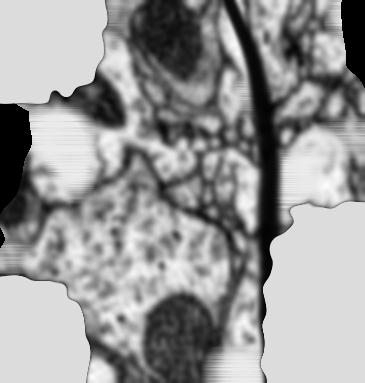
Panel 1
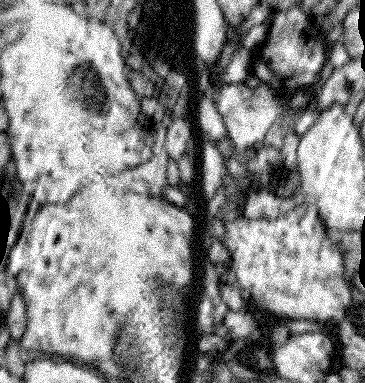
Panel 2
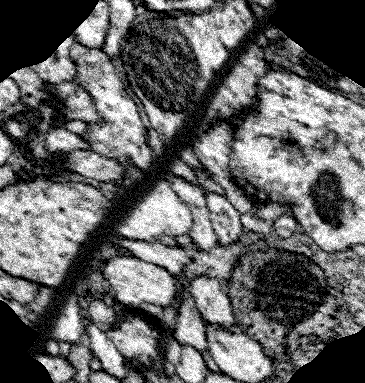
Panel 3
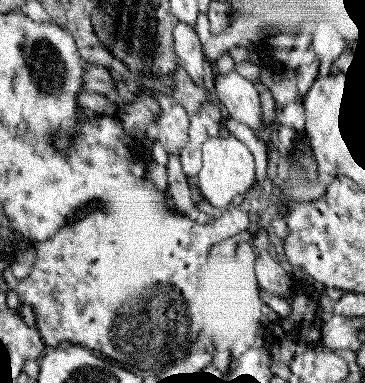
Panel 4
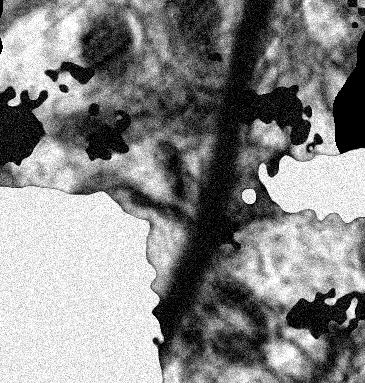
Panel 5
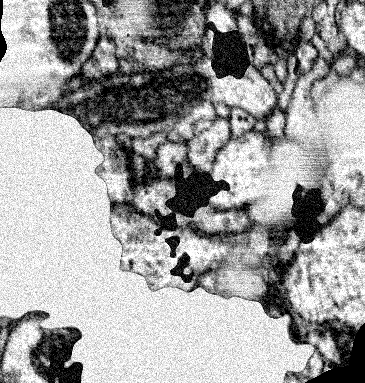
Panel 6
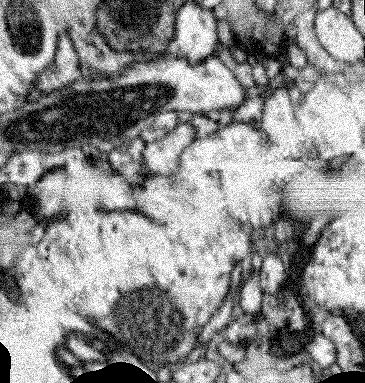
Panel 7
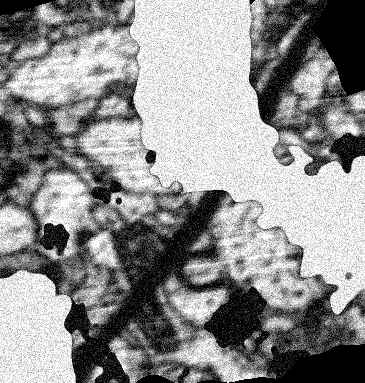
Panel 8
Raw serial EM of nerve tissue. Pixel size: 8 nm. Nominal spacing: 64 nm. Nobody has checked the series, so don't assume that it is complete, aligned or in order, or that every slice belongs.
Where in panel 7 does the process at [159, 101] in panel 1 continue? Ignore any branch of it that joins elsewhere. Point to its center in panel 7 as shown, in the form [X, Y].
[67, 68]

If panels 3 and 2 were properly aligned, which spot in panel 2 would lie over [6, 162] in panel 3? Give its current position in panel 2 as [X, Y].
[287, 337]

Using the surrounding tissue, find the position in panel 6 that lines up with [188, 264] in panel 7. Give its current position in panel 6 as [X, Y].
[154, 271]

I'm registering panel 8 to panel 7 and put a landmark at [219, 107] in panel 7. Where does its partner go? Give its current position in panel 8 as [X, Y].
[82, 175]

